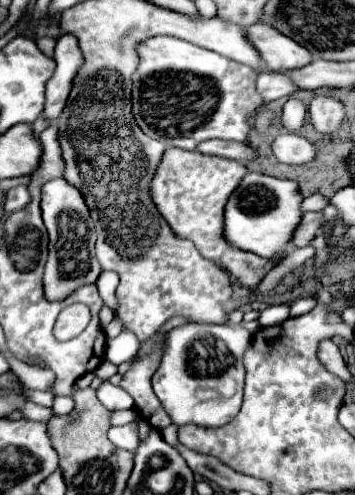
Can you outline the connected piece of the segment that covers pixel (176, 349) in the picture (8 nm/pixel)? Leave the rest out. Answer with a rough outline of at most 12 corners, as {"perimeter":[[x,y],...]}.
{"perimeter":[[242,326],[168,332],[152,386],[176,426],[240,412]]}

